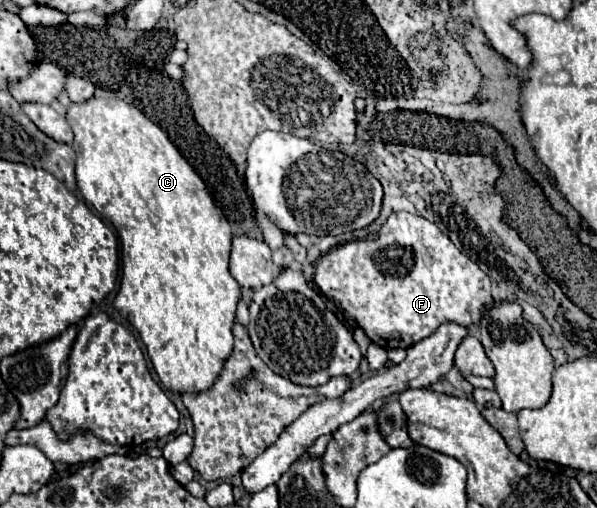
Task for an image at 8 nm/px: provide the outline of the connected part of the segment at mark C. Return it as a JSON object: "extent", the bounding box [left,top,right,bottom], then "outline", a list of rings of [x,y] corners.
{"extent":[66,97,240,391],"outline":[[[92,97],[84,103],[70,103],[66,119],[74,131],[78,189],[84,201],[114,225],[122,243],[122,281],[114,307],[140,333],[160,381],[170,391],[204,391],[218,377],[234,345],[232,323],[240,285],[228,273],[230,223],[212,201],[200,175],[138,107],[122,99]]]}

